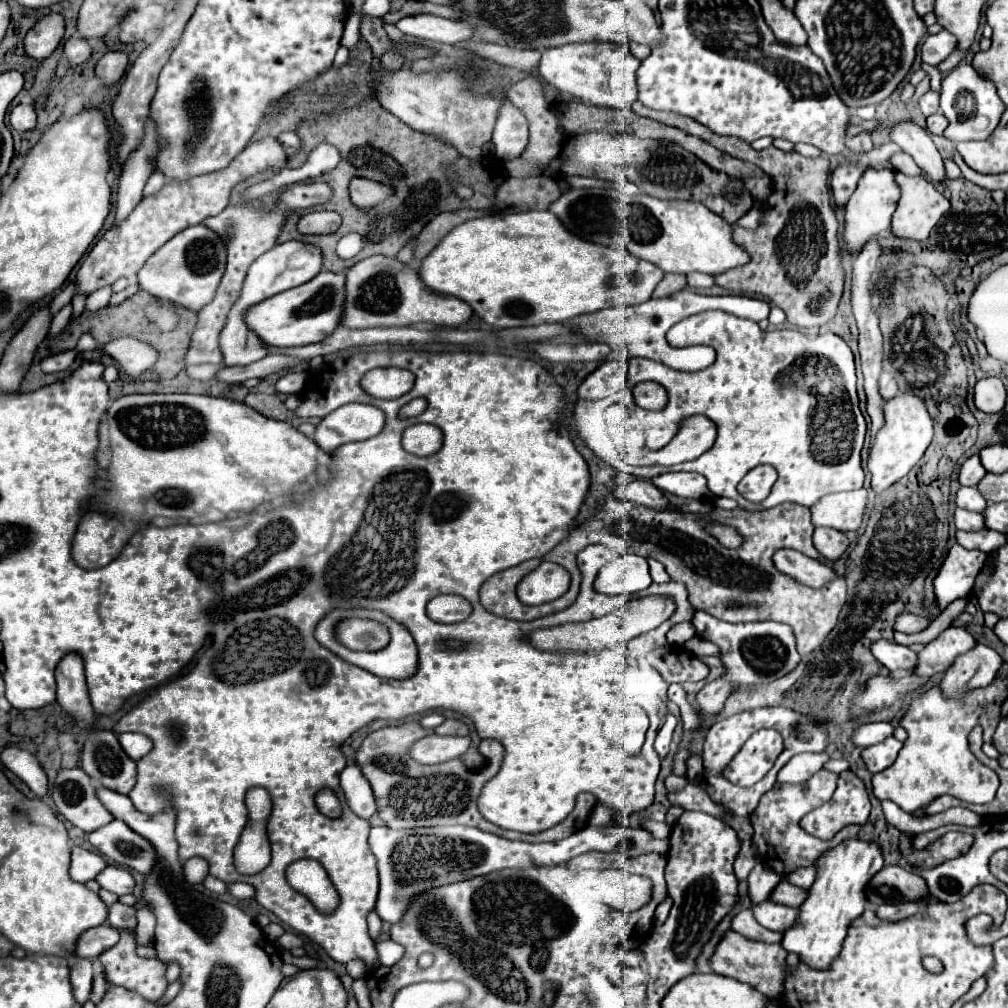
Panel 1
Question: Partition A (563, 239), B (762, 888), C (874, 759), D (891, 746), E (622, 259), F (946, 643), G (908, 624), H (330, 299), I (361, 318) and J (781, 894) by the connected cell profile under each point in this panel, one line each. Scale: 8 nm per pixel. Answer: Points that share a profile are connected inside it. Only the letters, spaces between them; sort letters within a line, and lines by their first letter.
A E
B
C D
F
G
H
I
J

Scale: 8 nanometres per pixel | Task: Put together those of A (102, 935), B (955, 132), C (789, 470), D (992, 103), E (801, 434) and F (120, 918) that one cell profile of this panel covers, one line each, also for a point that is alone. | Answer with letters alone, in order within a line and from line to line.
A
B D
C E
F

